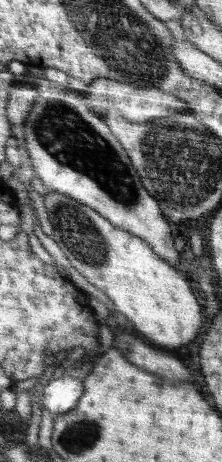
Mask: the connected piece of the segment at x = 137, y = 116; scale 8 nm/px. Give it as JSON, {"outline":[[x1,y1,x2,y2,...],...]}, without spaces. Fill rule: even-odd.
{"outline":[[106,78,94,79,87,83,84,96,84,103,89,106,92,112,101,118,107,114,106,108,115,108,120,114,130,122,150,122,153,119,169,117,177,115,178,112,190,111,184,100,176,98,171,93,166,93,158,88,146,88,130,84,122,84,122,82,106,80]]}

